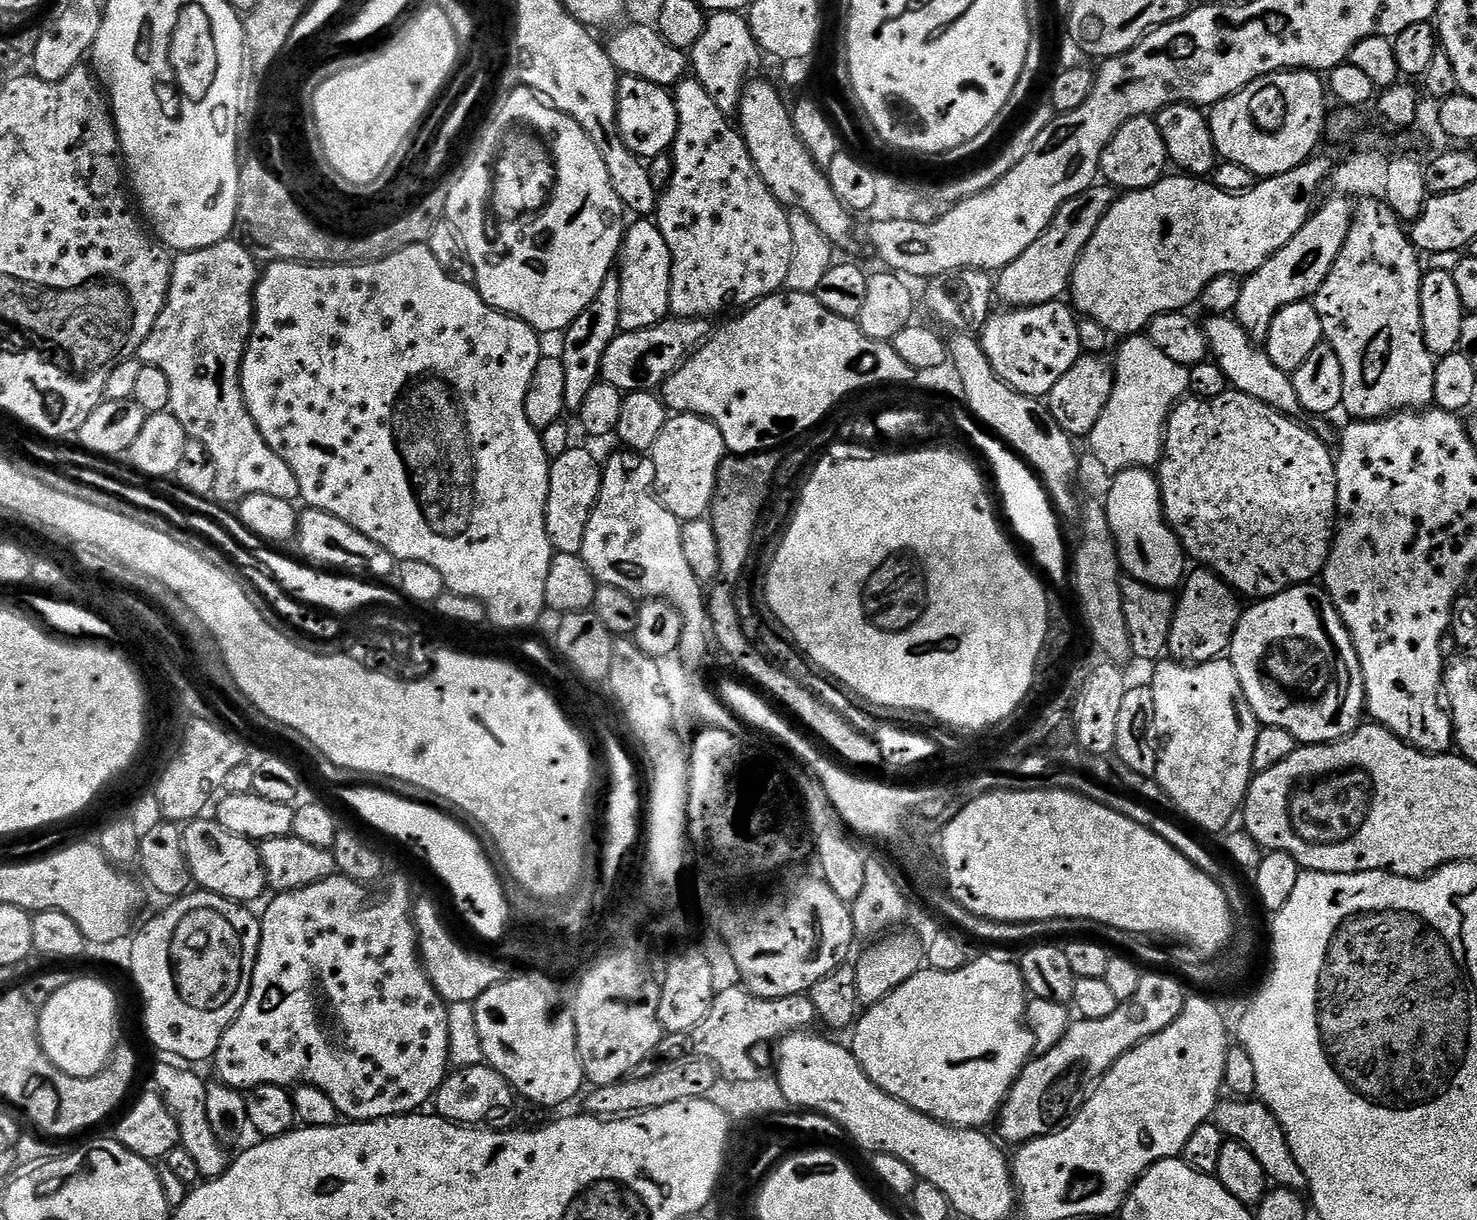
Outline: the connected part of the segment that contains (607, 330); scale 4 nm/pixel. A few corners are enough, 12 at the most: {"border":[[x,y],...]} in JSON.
{"border":[[620,278],[562,333],[565,407],[579,411],[620,332]]}

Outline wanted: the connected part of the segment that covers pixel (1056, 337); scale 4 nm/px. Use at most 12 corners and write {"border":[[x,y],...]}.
{"border":[[1063,299],[993,311],[978,339],[996,376],[1047,397],[1082,355]]}

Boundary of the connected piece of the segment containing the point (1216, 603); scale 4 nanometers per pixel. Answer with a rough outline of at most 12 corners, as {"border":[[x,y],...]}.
{"border":[[1211,570],[1187,573],[1167,655],[1205,664],[1229,651],[1241,597]]}

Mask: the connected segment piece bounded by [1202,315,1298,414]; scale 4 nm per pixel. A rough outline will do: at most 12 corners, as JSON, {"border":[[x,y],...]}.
{"border":[[1231,315],[1202,324],[1237,392],[1279,412],[1298,405],[1291,375]]}

